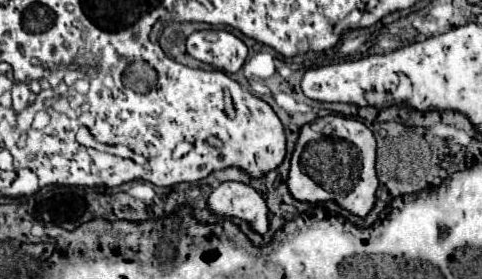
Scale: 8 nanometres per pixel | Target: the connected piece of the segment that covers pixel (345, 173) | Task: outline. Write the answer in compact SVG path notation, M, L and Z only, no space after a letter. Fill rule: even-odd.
M329 114L325 116L323 134L303 126L291 156L289 192L301 202L335 200L357 216L367 216L375 206L375 192L379 186L375 174L375 136L357 118Z

